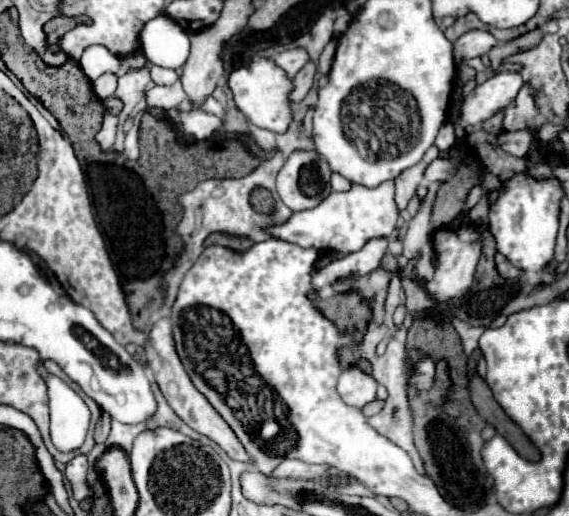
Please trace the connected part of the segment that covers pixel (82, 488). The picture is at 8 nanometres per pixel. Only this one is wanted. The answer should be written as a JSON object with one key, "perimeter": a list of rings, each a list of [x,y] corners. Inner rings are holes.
{"perimeter":[[[76,455],[66,465],[64,475],[74,487],[74,499],[84,499],[84,497],[92,495],[92,489],[86,485],[86,455]]]}

